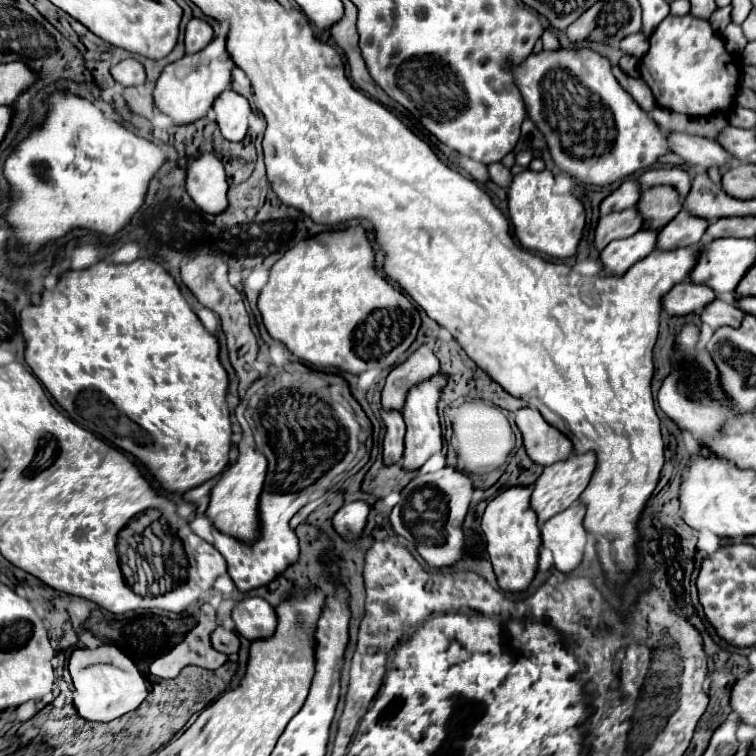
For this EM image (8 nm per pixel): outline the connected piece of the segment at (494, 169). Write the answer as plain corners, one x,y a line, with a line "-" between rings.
490,164
488,170
490,170
490,180
496,182
498,186
504,186
506,188
510,184
512,174
510,174
510,170
506,166
502,166
502,164

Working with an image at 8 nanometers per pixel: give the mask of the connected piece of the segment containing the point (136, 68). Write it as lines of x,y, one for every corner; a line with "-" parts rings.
126,58
118,62
116,66
110,68
110,72
112,72
112,78
122,86
138,86
146,82
146,70
134,58

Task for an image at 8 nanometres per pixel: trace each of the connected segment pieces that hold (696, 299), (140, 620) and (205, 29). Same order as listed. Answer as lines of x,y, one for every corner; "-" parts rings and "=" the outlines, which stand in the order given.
682,282
676,284
666,298
662,298
662,306
668,314
672,316
684,316
694,312
700,306
706,306
716,298
716,292
710,290
710,286
704,284
694,284
694,282
=
102,608
94,610
90,614
90,618
84,622
84,628
90,630
92,634
96,634
98,638
120,646
130,656
136,654
136,664
138,664
138,668
144,676
148,674
148,666
158,656
170,652
186,636
186,632
192,626
194,626
192,616
182,616
178,620
172,620
172,618
166,618
166,616
156,616
156,614
150,614
150,612
130,612
130,614
116,616
116,614
110,614
110,612
102,610
=
192,18
186,26
184,32
184,50
186,54
194,54
200,52
204,46
208,46
212,40
212,28
208,22

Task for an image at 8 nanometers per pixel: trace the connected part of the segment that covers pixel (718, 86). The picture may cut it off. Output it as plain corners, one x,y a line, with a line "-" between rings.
666,16
650,36
650,50
640,60
640,76
650,86
656,104
688,116
710,116
714,112
730,112
734,106
734,94
738,92
738,74
742,72
740,58
726,52
722,38
710,28
708,20
686,16

